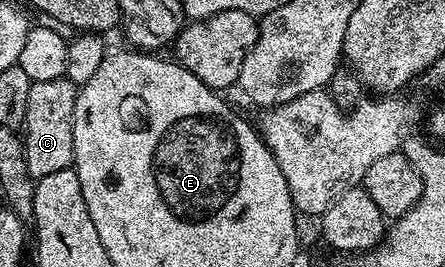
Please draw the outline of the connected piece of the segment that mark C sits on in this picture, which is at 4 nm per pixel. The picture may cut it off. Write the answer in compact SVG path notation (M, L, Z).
M67 77L57 81L37 81L29 89L29 105L25 105L25 121L21 138L25 149L25 165L31 178L49 177L49 173L61 173L75 162L73 149L73 113L75 112L76 84Z

